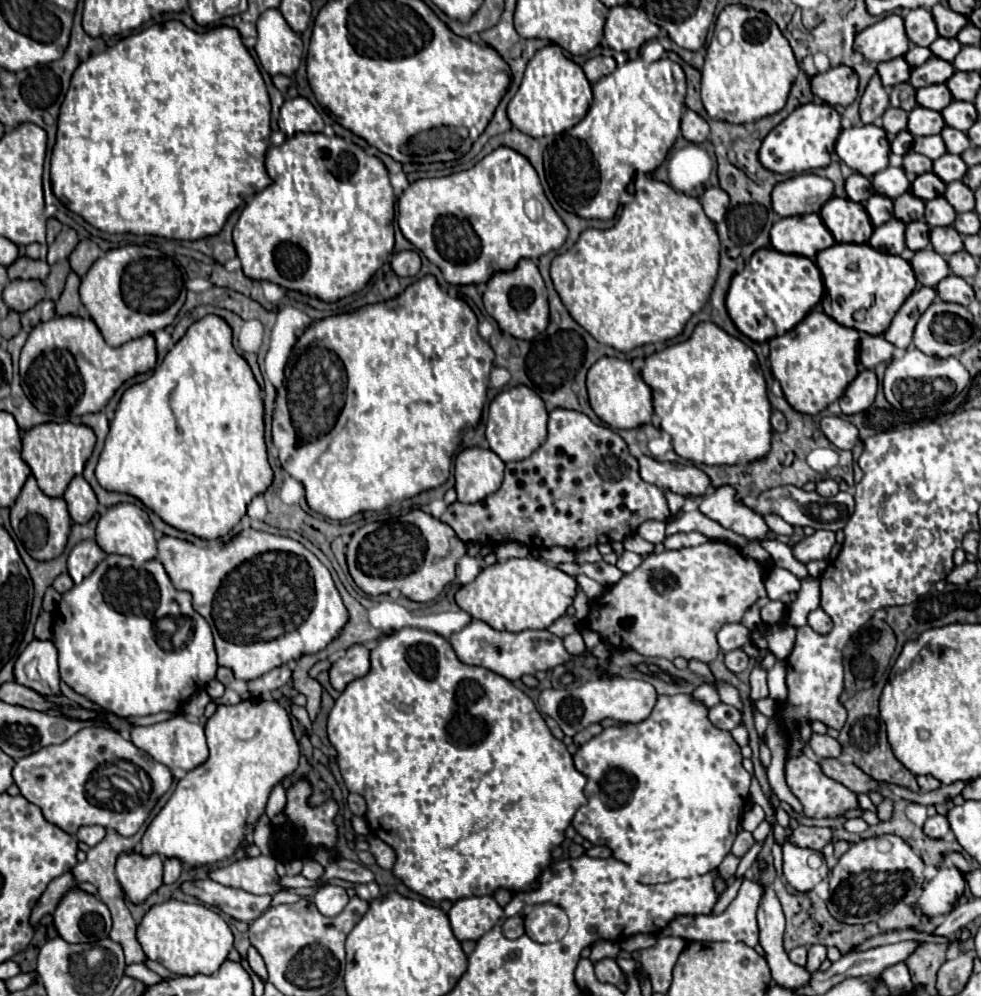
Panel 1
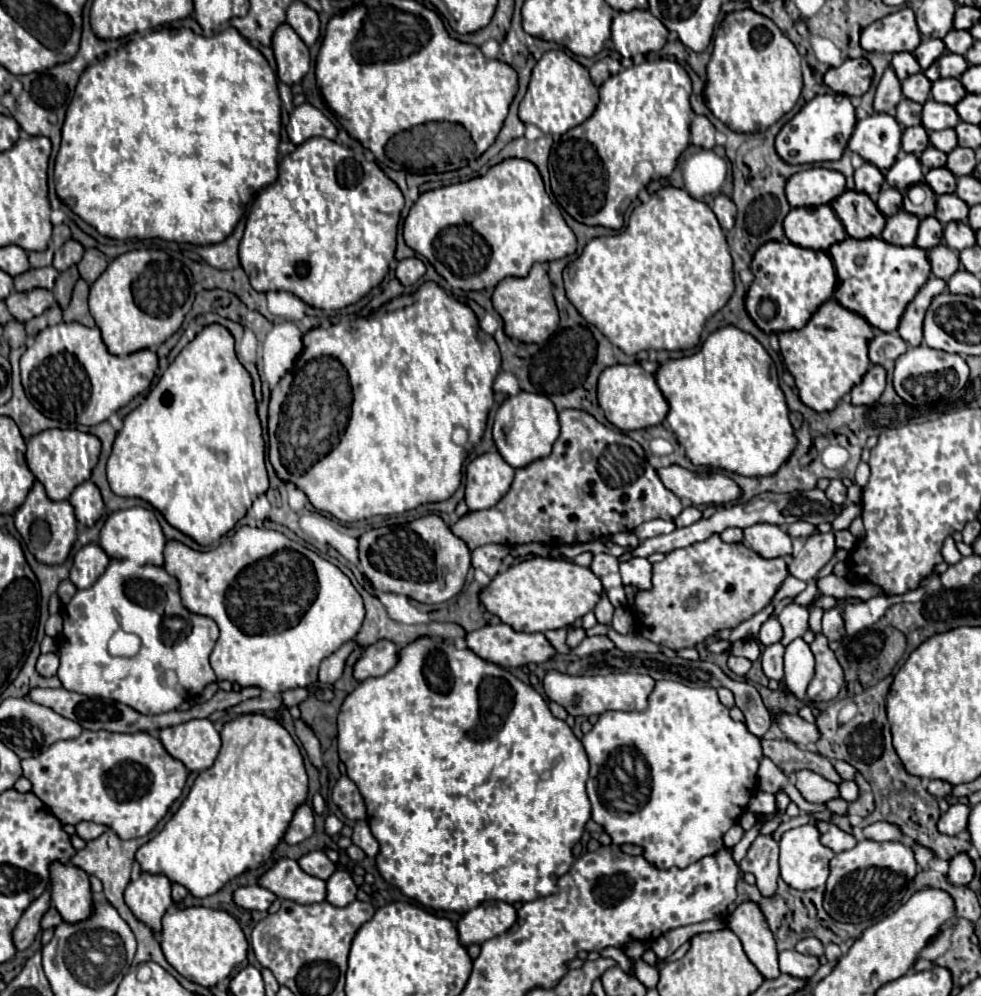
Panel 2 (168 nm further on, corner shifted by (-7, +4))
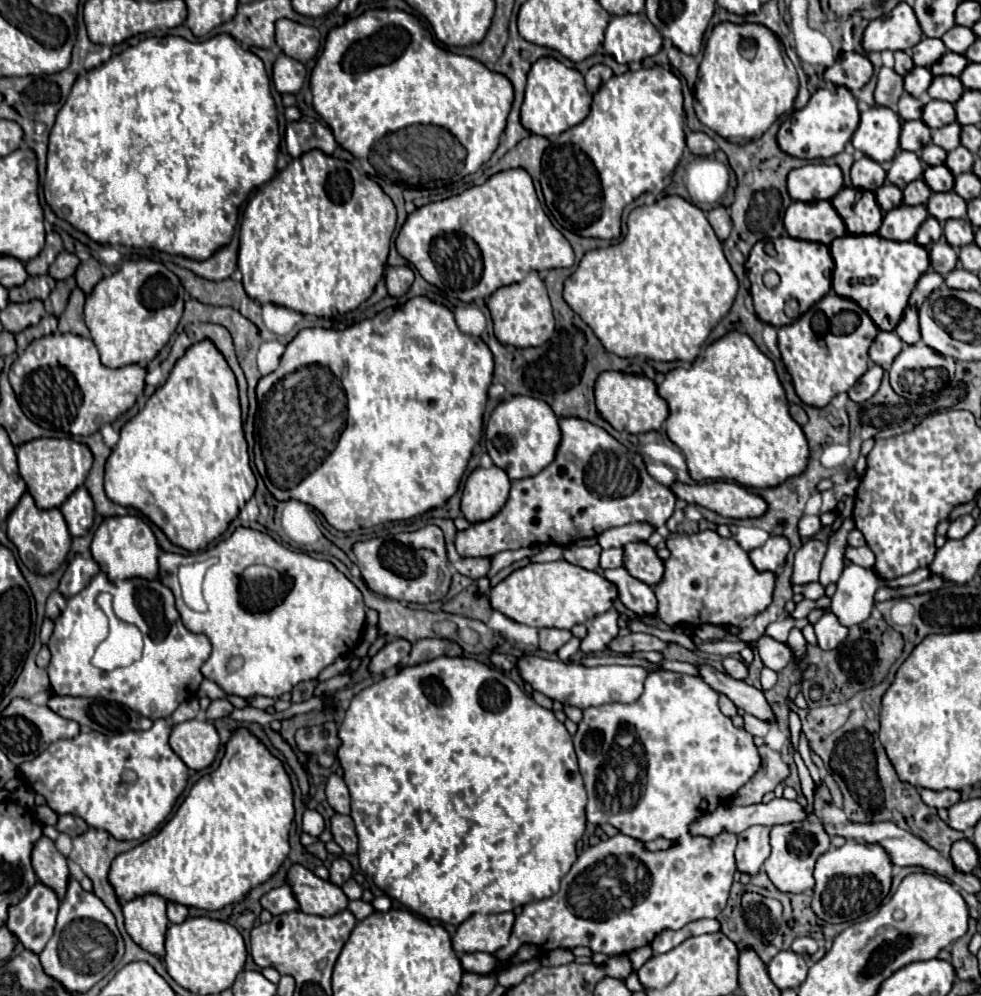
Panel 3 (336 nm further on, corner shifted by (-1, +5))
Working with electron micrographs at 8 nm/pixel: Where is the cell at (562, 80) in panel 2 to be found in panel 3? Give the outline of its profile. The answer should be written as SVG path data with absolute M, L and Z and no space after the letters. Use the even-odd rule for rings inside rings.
M540 57L527 75L520 121L530 133L542 137L560 135L562 131L578 125L589 114L591 103L592 95L584 85L584 77L576 69L566 67L554 57Z

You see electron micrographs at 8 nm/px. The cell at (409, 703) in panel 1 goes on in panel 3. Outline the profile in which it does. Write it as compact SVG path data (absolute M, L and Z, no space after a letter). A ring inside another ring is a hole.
M448 655L404 667L398 673L382 677L380 681L364 687L354 695L348 711L344 713L344 721L340 721L338 739L338 761L344 769L344 781L352 797L350 817L356 823L356 833L360 839L360 869L368 873L388 897L400 901L404 907L412 909L424 919L438 919L442 923L460 925L474 913L512 911L514 907L522 907L530 901L546 899L560 889L560 879L576 861L576 841L582 837L586 827L586 791L578 771L572 737L552 711L540 707L500 669L488 667L470 657Z

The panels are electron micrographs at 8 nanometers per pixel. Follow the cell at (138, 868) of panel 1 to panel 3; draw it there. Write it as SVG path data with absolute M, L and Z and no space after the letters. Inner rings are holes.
M140 895L122 905L128 935L146 951L164 955L164 933L168 925L166 901L160 895Z

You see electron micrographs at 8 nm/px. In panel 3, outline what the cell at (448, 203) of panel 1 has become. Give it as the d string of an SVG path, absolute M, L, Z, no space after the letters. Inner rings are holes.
M508 169L486 179L484 185L470 187L458 195L452 195L442 201L434 201L412 211L402 225L396 237L398 253L420 271L420 275L444 291L448 297L456 297L460 301L474 301L476 297L490 297L496 289L504 285L518 283L526 277L528 271L542 271L552 267L572 267L574 251L566 237L552 225L548 215L544 213L532 177L526 169Z

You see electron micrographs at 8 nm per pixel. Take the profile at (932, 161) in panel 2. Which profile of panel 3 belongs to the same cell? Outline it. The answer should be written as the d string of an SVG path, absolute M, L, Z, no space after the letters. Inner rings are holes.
M928 143L928 145L922 149L920 159L922 159L926 165L942 165L942 163L946 161L946 151L940 149L938 145Z

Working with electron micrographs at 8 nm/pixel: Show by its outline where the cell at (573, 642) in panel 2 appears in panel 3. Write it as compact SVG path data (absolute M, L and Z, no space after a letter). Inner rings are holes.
M540 629L540 649L548 653L556 653L562 645L566 645L572 639L570 631L560 629Z

